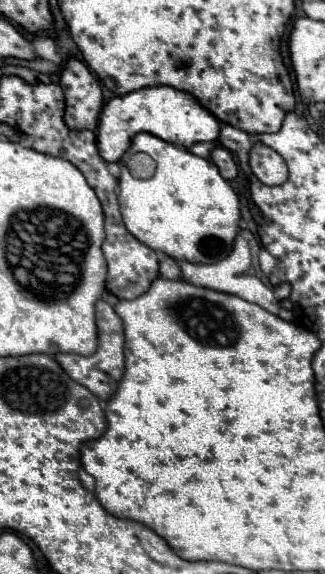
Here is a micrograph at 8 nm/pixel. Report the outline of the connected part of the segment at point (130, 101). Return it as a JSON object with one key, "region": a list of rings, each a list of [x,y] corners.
{"region":[[[168,86],[142,88],[132,94],[116,96],[102,108],[96,131],[98,152],[102,160],[118,162],[138,132],[148,132],[170,144],[188,148],[198,142],[216,142],[220,136],[220,120],[216,120],[216,116],[212,116],[212,112],[208,112],[192,94]]]}

